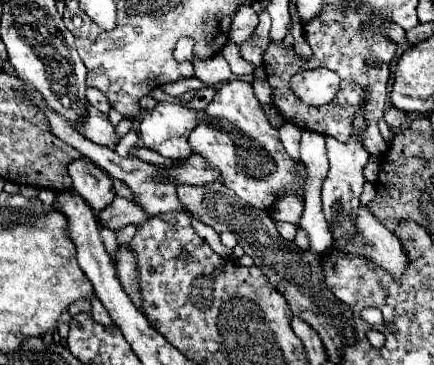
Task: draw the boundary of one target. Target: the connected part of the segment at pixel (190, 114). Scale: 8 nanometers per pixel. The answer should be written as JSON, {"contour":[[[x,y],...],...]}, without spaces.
{"contour":[[[160,101],[142,117],[140,139],[162,157],[190,157],[192,147],[188,145],[188,133],[192,133],[196,125],[200,125],[200,111]]]}

